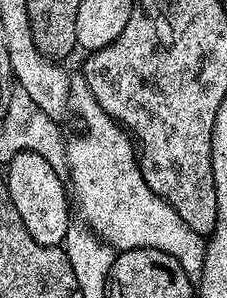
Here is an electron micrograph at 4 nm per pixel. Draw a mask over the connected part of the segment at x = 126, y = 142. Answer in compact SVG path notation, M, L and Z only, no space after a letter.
M77 75L71 81L71 109L77 112L79 120L85 124L85 134L68 142L69 147L69 172L67 174L68 184L71 186L72 196L75 198L75 209L81 212L80 220L88 225L102 241L106 242L114 251L123 249L158 249L159 251L167 251L175 259L179 259L179 267L183 267L183 271L187 271L187 275L194 279L200 278L203 271L203 263L205 262L205 246L206 238L202 234L191 231L191 227L187 227L187 223L179 217L179 211L175 211L175 207L168 205L159 195L155 195L155 191L151 191L151 187L147 185L143 175L141 174L141 162L139 160L139 150L135 144L134 138L122 126L118 125L113 118L108 117L99 107L99 103L94 99L88 86L85 85L84 76Z

